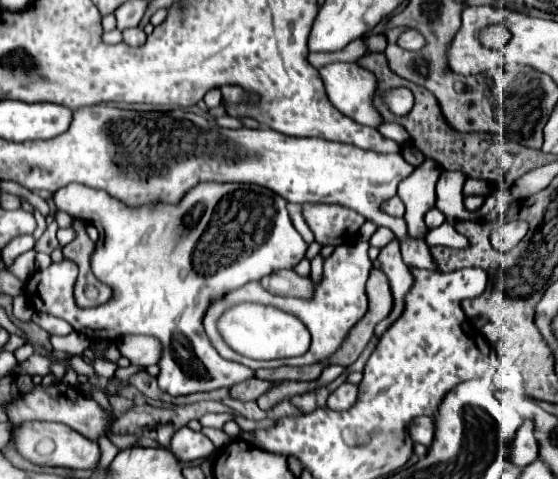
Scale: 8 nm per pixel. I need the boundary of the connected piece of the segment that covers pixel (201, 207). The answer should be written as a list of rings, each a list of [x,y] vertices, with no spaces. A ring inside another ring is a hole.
[[[200,183],[198,187],[186,193],[186,199],[178,207],[126,207],[118,199],[110,197],[106,191],[90,189],[86,185],[66,185],[54,193],[54,203],[58,209],[68,215],[82,215],[84,221],[90,221],[98,233],[102,225],[102,249],[96,247],[92,255],[92,273],[98,281],[106,283],[112,289],[108,303],[94,309],[80,309],[74,303],[72,287],[78,275],[78,265],[70,259],[52,263],[44,271],[36,271],[26,283],[26,293],[36,311],[48,313],[68,321],[78,333],[84,331],[106,331],[112,335],[88,335],[92,341],[116,341],[124,335],[150,335],[156,337],[162,345],[162,355],[158,361],[158,385],[168,395],[190,395],[200,391],[214,391],[220,387],[234,387],[246,379],[254,377],[254,371],[222,359],[216,349],[210,345],[202,317],[210,301],[222,297],[224,293],[246,285],[248,281],[258,281],[278,267],[294,267],[308,249],[308,243],[294,229],[288,211],[286,199],[276,195],[270,189],[260,185],[242,185],[242,183]]]

